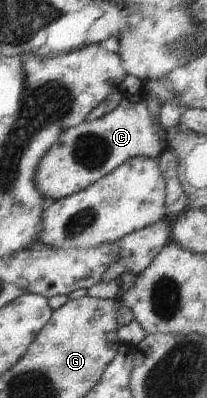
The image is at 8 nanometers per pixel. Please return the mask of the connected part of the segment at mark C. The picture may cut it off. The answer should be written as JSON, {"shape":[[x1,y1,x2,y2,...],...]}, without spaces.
{"shape":[[125,95,120,100,119,106,115,110,109,111,105,116,92,121,83,121,79,126,74,126,64,130,69,134,69,142,59,142,49,147,49,150,41,157,37,163,34,174,34,183,41,195,52,198,54,201,67,198,77,191,82,191,92,182,107,176,126,160,133,157,144,156,157,159,158,156,167,148,167,141,161,141,157,132,162,128,159,118,155,118,149,112,145,102,134,102,131,97]]}

